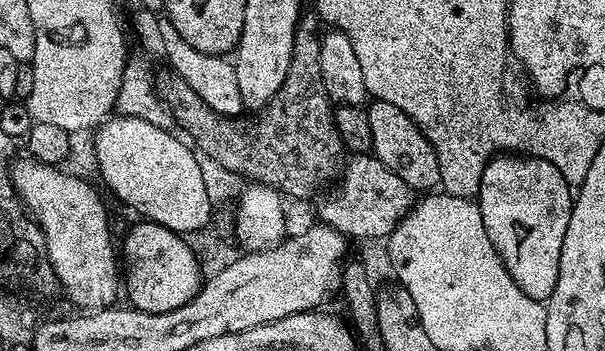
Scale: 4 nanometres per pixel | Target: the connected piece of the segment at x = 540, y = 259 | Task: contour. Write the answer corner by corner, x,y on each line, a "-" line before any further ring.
495,156
484,168
484,176
480,176
476,201
484,220
484,232
488,232
492,248
496,248
520,292
524,292
524,296
532,296
532,300
545,303
552,296
552,288
556,288
556,276
560,276
560,248
564,248
564,232
568,232
568,220
574,207
572,188
564,176
560,176
560,168
539,158

